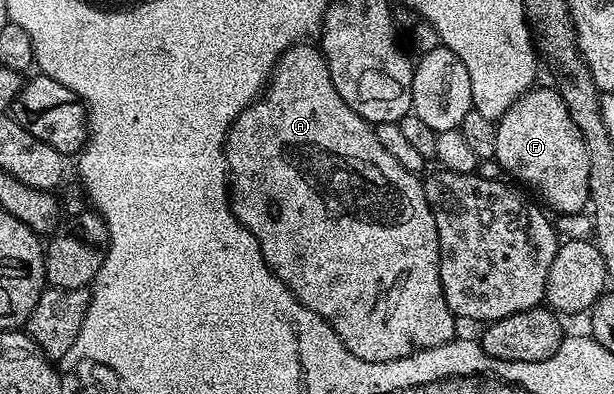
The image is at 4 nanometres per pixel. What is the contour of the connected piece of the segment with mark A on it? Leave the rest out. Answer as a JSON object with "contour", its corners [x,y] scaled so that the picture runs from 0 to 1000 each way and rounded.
{"contour":[[[490,109],[477,114],[459,137],[427,241],[401,269],[371,327],[371,348],[365,358],[365,391],[375,431],[378,541],[404,579],[407,596],[420,607],[420,627],[427,637],[430,665],[493,774],[505,779],[505,789],[524,799],[524,810],[539,820],[557,871],[577,901],[583,901],[583,911],[598,916],[655,911],[669,896],[713,881],[744,853],[746,815],[730,787],[717,716],[713,576],[707,576],[707,546],[694,505],[691,462],[679,442],[661,434],[661,424],[655,424],[655,414],[648,414],[648,404],[642,404],[642,393],[635,393],[635,383],[622,373],[603,310],[585,297],[562,261],[557,241],[550,241],[534,178],[534,152],[516,117],[513,124],[508,109]]]}

